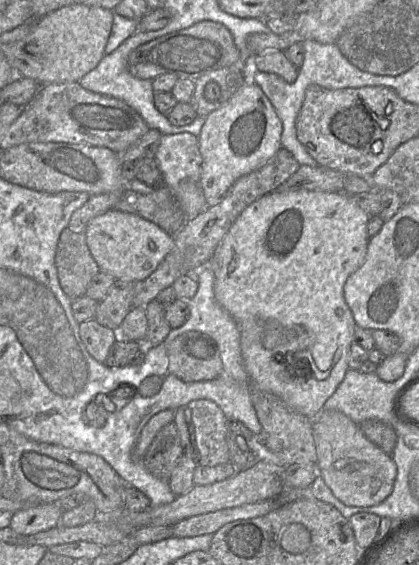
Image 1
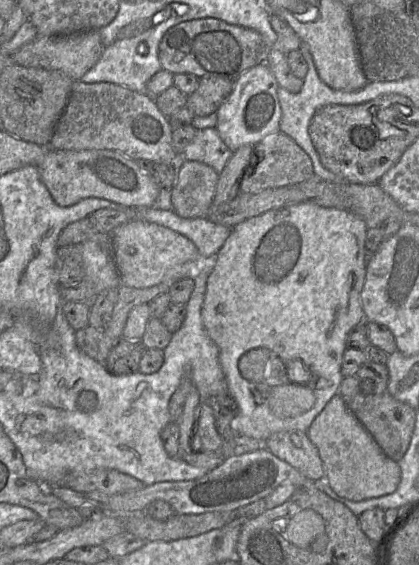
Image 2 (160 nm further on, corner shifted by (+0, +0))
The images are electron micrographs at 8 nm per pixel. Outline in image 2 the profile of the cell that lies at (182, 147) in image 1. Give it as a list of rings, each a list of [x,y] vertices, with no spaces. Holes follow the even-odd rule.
[[[215,128],[198,130],[193,140],[179,153],[179,163],[198,161],[221,173],[233,155]]]

